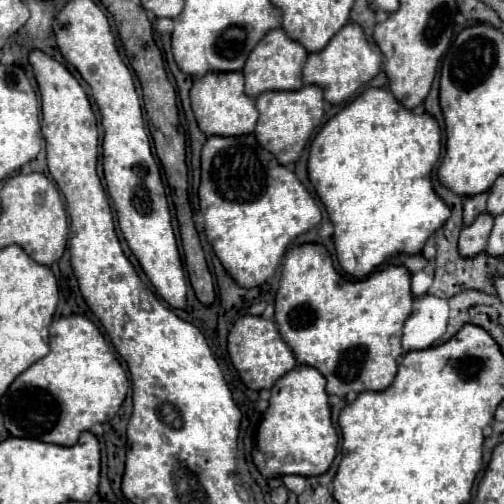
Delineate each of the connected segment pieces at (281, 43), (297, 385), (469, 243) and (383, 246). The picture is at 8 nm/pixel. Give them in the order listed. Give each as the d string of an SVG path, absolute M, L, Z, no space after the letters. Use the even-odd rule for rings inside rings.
M282 27L268 31L260 39L260 43L252 49L252 53L242 69L244 79L246 79L248 97L254 99L264 91L276 91L276 89L280 89L280 91L300 89L304 85L302 83L302 67L306 63L306 57L308 57L306 49L298 41L290 39Z
M296 365L272 387L270 405L258 427L258 441L254 451L254 463L264 477L274 475L322 475L330 469L338 433L332 425L324 375L310 365Z
M480 213L472 225L466 225L460 233L458 251L462 257L474 257L486 249L486 241L492 229L494 217L490 213Z
M368 87L366 91L362 91L354 101L350 101L340 113L336 113L318 133L316 137L312 139L312 145L310 145L310 157L308 157L308 175L310 175L310 181L316 189L316 193L320 195L322 203L326 205L326 211L328 211L328 217L330 221L334 223L334 245L336 245L336 255L338 255L338 263L342 265L342 269L352 275L352 277L366 277L370 275L378 265L382 265L384 261L388 261L390 255L394 253L408 253L408 255L414 255L414 253L420 253L424 243L428 241L428 237L438 231L446 219L450 217L450 207L438 197L438 193L434 191L432 187L432 179L430 179L430 173L432 173L432 167L434 163L438 161L440 157L440 125L436 123L436 119L430 115L430 113L414 113L410 109L406 109L404 105L400 105L392 91L390 89L384 89L384 87Z

